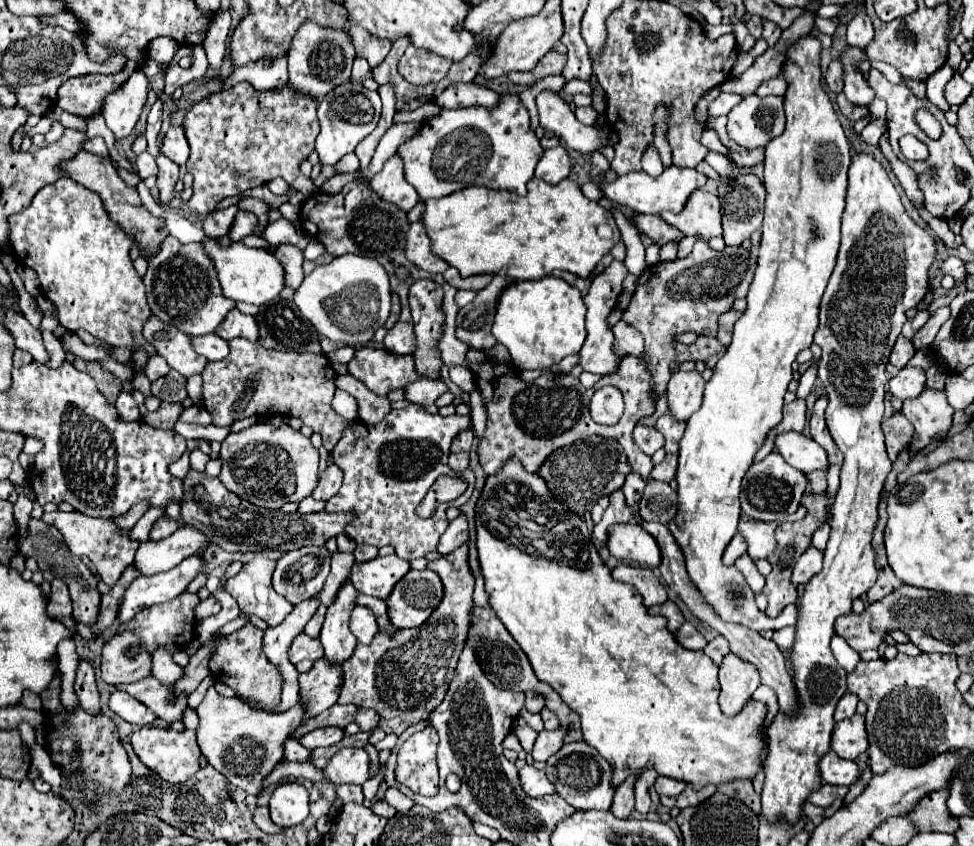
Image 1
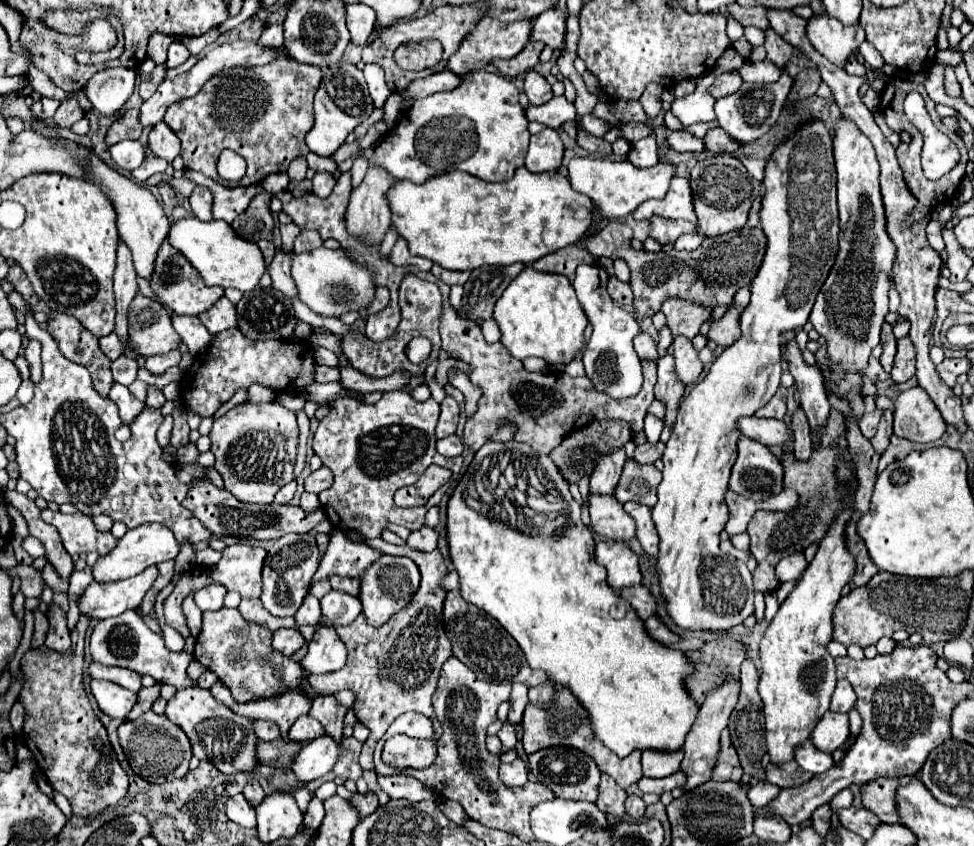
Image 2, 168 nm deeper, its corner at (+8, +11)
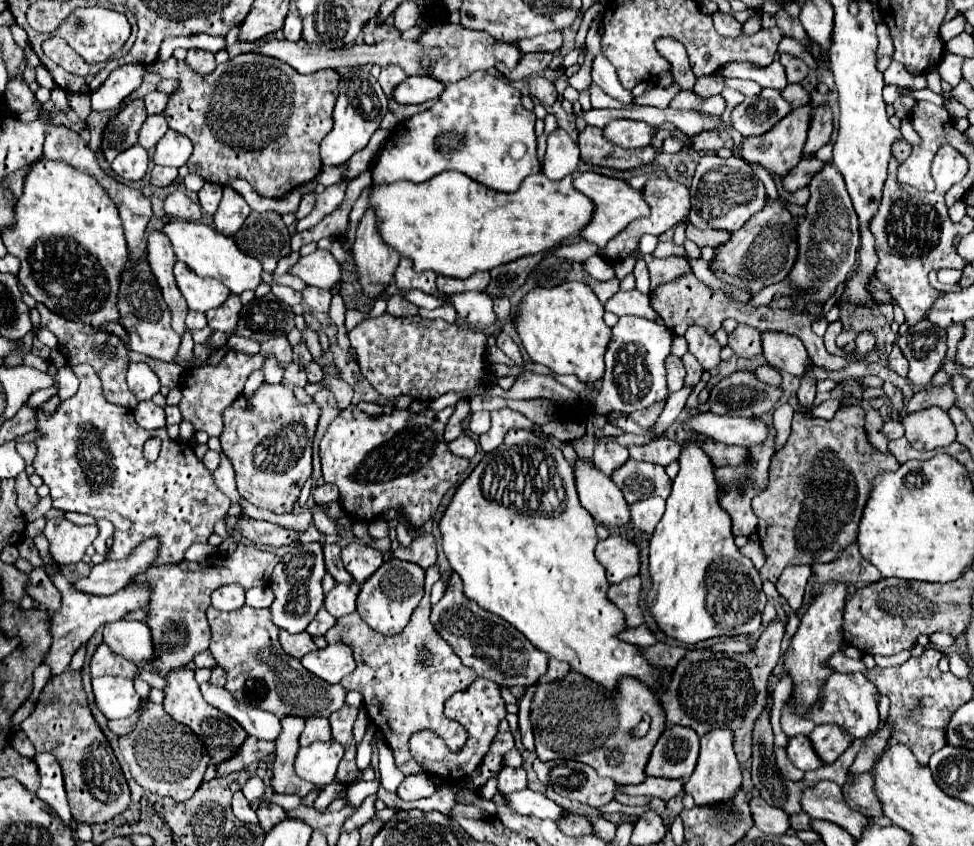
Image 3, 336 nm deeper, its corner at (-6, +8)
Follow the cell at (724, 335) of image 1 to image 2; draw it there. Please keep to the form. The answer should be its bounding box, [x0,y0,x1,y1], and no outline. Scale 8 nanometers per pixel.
[709,305,741,347]

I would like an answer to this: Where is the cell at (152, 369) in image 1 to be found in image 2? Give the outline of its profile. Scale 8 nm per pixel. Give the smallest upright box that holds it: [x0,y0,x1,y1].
[147,349,181,373]

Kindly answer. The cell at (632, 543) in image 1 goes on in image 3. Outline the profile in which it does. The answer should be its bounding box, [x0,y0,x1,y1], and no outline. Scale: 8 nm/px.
[575,458,629,528]

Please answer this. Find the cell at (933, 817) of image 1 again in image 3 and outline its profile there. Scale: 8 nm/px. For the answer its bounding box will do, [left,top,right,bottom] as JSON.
[843,772,883,818]

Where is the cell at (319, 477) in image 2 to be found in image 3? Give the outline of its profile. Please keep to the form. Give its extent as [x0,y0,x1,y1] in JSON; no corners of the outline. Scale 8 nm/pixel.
[313,484,339,504]

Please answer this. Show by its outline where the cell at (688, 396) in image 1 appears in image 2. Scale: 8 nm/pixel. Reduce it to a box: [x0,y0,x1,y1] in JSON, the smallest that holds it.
[673,337,703,385]

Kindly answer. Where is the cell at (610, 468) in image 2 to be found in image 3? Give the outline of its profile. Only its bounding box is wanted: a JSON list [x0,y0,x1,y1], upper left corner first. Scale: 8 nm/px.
[595,438,629,476]

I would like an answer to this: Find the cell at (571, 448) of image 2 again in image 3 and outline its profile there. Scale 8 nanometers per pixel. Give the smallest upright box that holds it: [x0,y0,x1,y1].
[631,402,663,430]

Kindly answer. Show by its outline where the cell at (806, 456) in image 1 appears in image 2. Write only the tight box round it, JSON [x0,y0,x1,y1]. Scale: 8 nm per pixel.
[737,415,789,445]

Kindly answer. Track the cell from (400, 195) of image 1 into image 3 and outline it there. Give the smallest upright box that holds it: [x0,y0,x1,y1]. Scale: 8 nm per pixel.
[353,210,401,296]

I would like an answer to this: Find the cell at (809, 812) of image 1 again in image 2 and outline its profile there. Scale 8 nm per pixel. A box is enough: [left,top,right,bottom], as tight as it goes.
[747,782,781,807]

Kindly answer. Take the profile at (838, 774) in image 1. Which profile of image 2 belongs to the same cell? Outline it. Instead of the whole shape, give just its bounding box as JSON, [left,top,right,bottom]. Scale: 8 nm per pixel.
[795,741,833,775]

